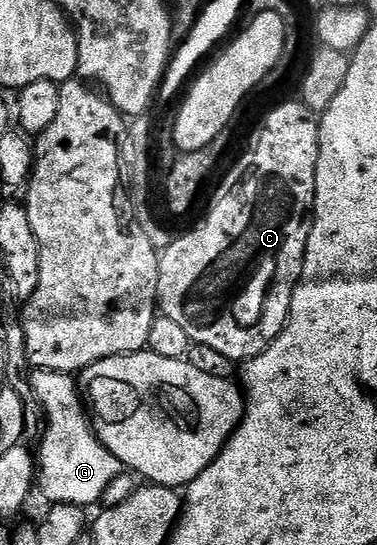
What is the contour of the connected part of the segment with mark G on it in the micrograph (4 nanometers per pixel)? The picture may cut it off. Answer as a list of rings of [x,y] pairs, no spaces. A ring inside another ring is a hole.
[[[34,370],[29,378],[38,404],[42,404],[47,413],[47,427],[43,435],[37,463],[39,491],[42,491],[49,499],[50,504],[82,505],[84,507],[91,507],[91,504],[95,502],[98,504],[102,500],[109,483],[122,474],[123,466],[96,436],[87,414],[78,380],[72,374],[47,370]]]

